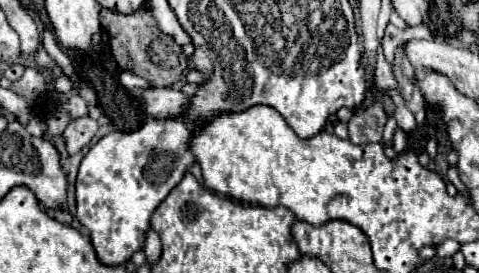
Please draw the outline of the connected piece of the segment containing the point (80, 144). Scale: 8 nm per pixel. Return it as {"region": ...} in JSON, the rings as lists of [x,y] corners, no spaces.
{"region":[[[87,115],[73,119],[73,121],[67,125],[65,133],[63,133],[63,137],[65,137],[65,141],[67,141],[67,151],[69,151],[69,155],[73,155],[73,153],[77,153],[79,149],[83,149],[83,147],[93,139],[93,135],[97,133],[97,129],[99,129],[99,123],[97,123],[95,119],[91,119],[91,117],[87,117]]]}

